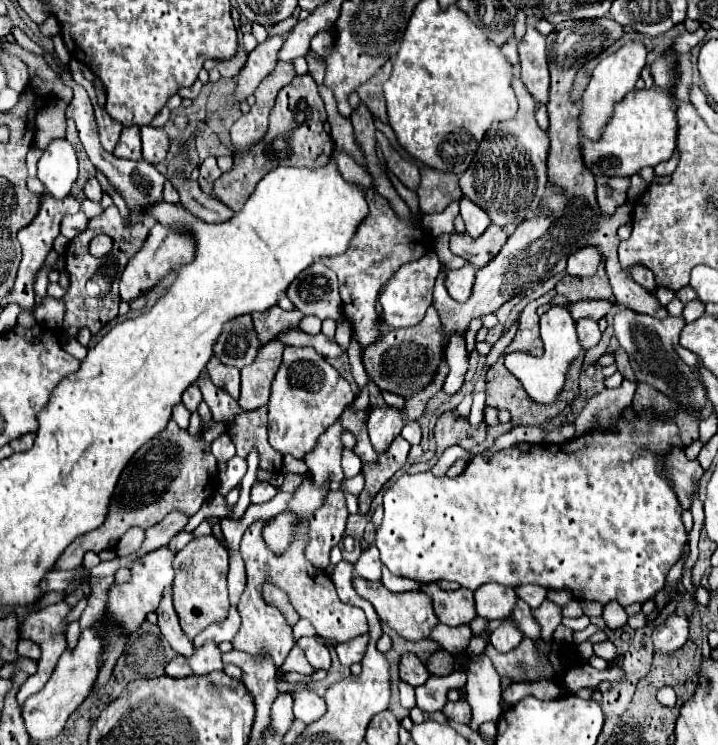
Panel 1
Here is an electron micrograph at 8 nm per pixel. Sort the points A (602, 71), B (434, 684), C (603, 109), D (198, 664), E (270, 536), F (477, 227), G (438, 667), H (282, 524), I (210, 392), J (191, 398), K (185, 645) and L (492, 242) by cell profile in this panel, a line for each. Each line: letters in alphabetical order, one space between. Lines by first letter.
A C
B
D
E H
F
G
I
J
K
L

